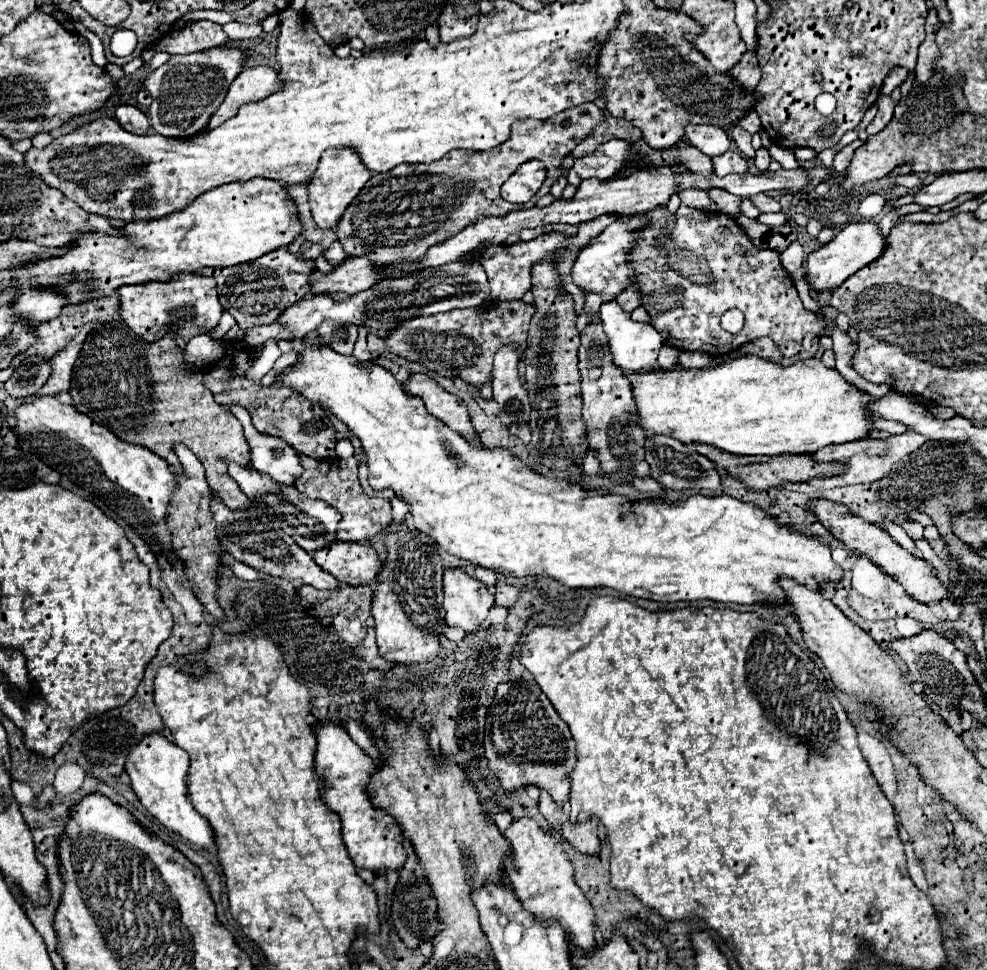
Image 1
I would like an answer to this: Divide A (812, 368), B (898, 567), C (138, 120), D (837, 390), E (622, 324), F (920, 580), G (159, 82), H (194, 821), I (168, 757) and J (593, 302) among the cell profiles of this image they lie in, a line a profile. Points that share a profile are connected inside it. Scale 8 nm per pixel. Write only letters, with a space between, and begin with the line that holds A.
A D
B F
C
E
G
H I
J

